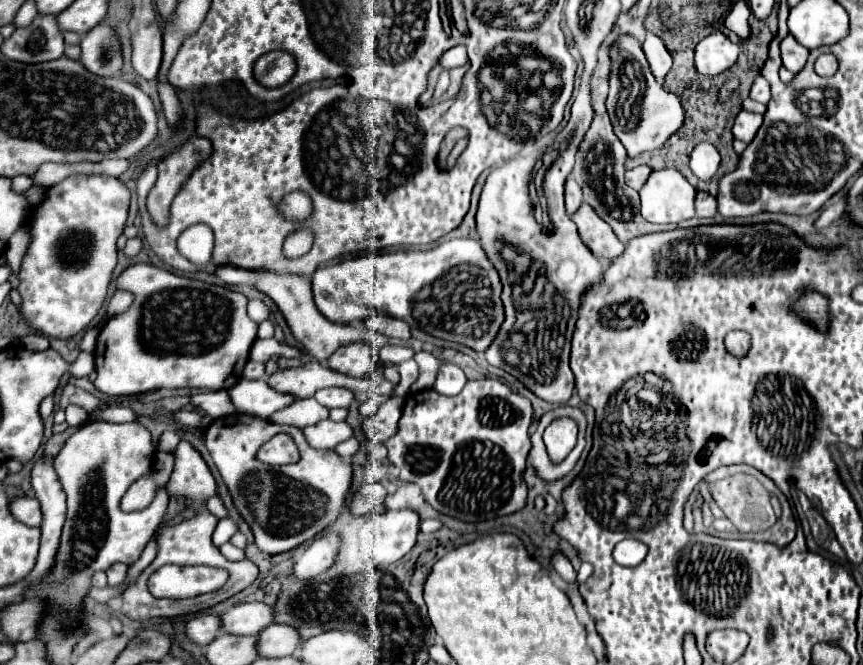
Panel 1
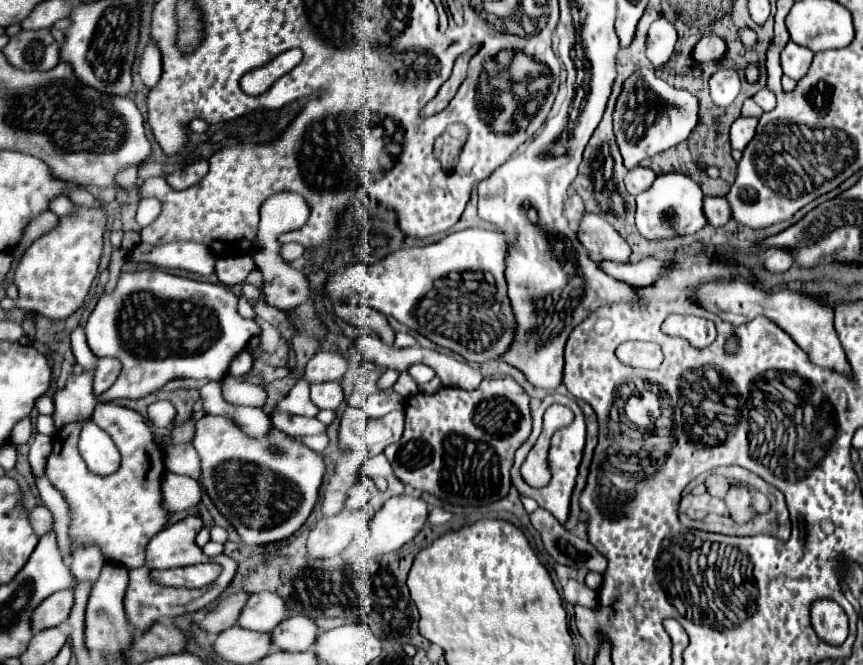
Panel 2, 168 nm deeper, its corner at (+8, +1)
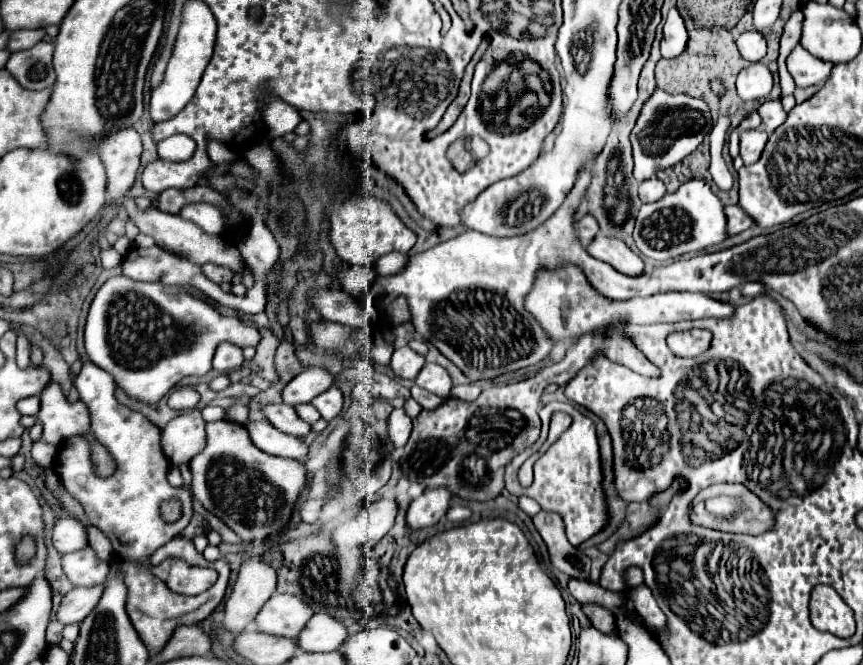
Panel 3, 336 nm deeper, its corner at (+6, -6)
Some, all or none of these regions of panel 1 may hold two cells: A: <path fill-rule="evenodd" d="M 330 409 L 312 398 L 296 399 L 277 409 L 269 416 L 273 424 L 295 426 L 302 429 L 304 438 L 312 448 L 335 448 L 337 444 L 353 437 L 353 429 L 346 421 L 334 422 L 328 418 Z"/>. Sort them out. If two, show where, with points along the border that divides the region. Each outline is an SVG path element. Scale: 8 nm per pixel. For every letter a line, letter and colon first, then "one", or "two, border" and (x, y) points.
A: two, border (327, 416), (325, 419), (301, 428)

